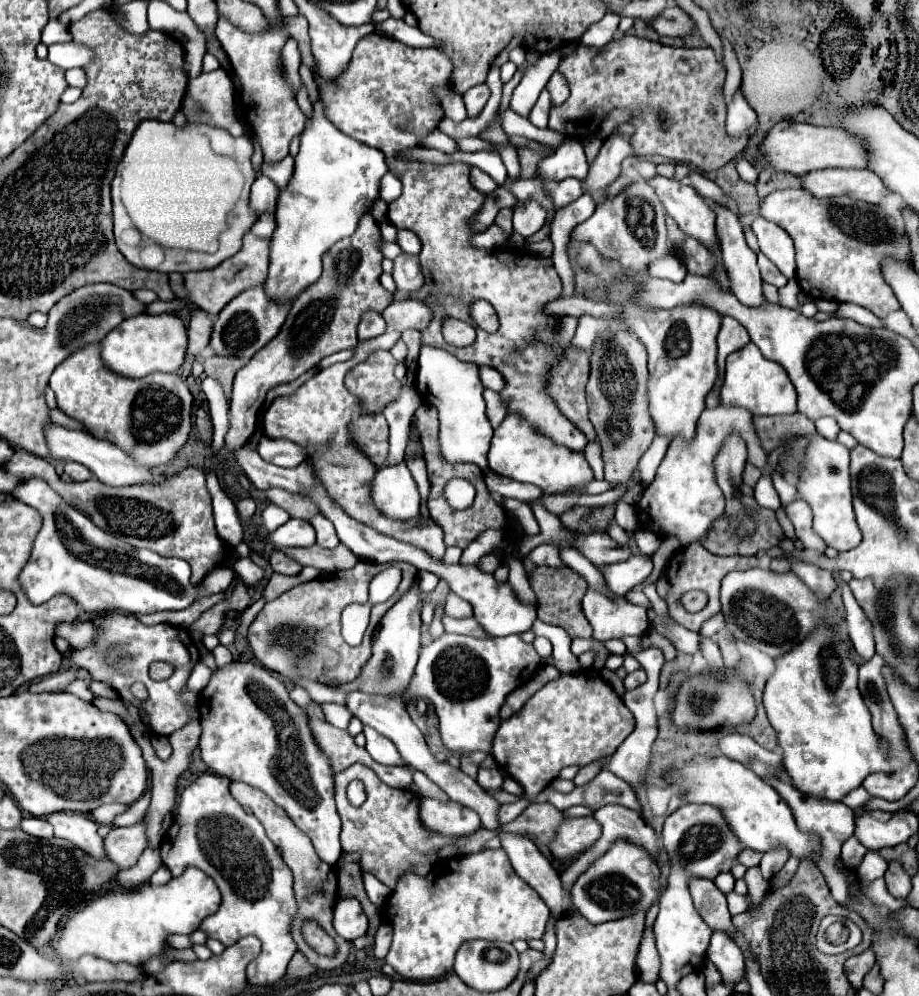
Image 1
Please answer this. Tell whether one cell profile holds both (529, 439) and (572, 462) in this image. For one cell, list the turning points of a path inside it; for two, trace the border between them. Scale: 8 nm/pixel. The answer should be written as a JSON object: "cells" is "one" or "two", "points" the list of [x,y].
{"cells":"one","points":[[556,469]]}

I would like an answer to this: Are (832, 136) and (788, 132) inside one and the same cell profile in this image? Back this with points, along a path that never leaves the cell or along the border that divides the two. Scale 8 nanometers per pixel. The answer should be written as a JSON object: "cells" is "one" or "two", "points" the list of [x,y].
{"cells":"one","points":[[791,135]]}

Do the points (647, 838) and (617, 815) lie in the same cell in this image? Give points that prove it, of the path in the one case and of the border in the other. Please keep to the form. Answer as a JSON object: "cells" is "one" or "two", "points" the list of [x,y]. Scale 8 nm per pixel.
{"cells":"one","points":[[632,825]]}

